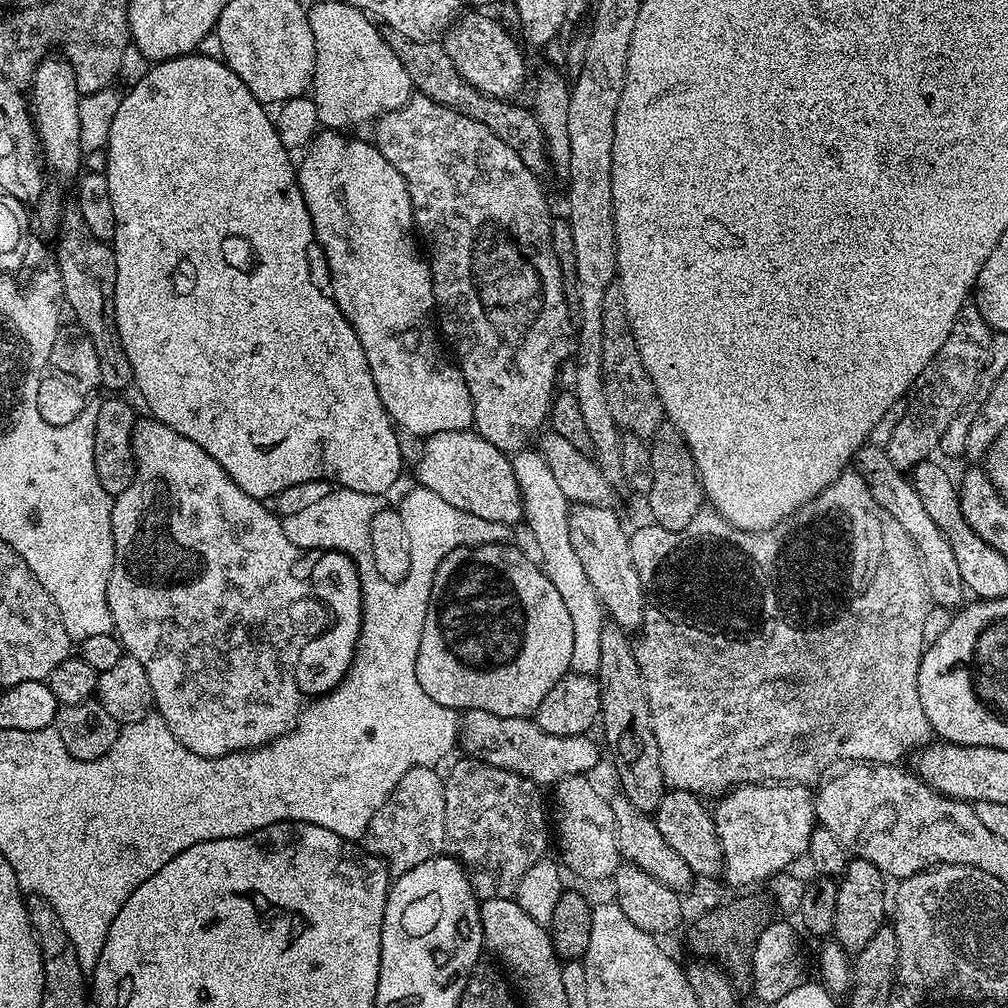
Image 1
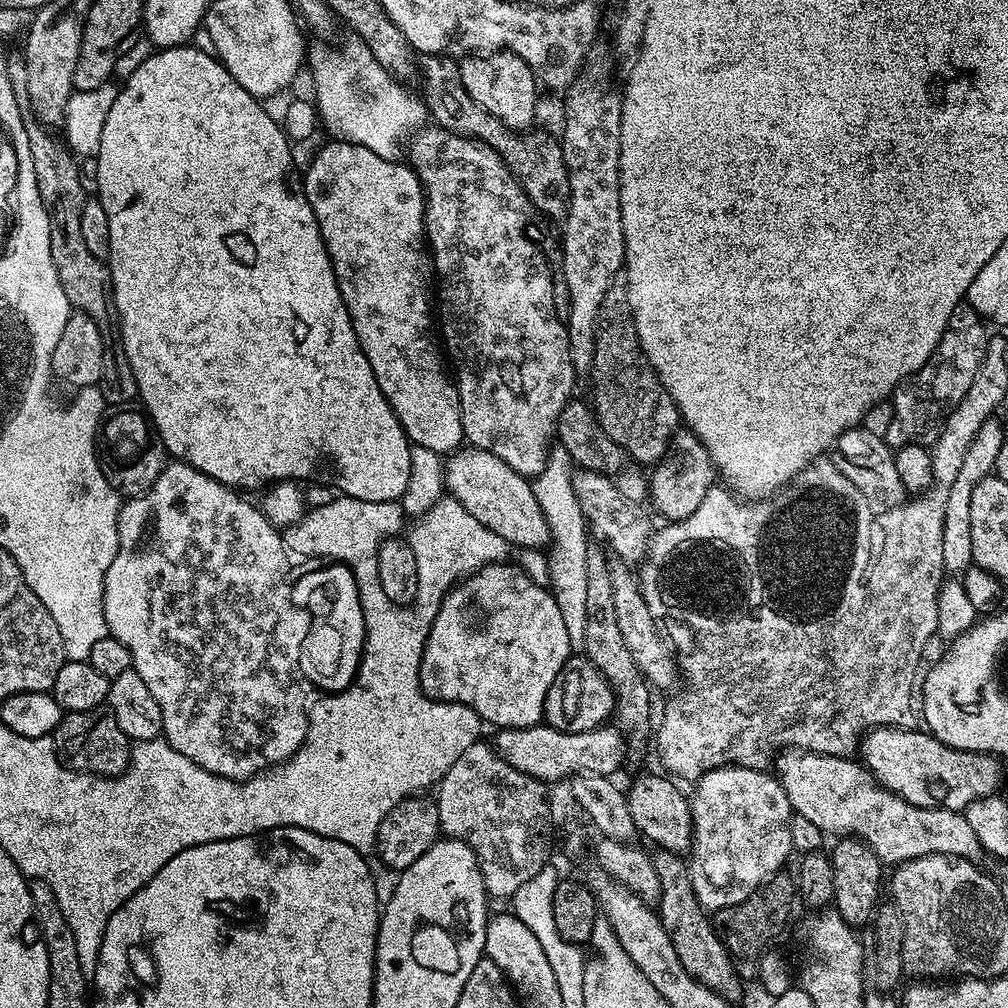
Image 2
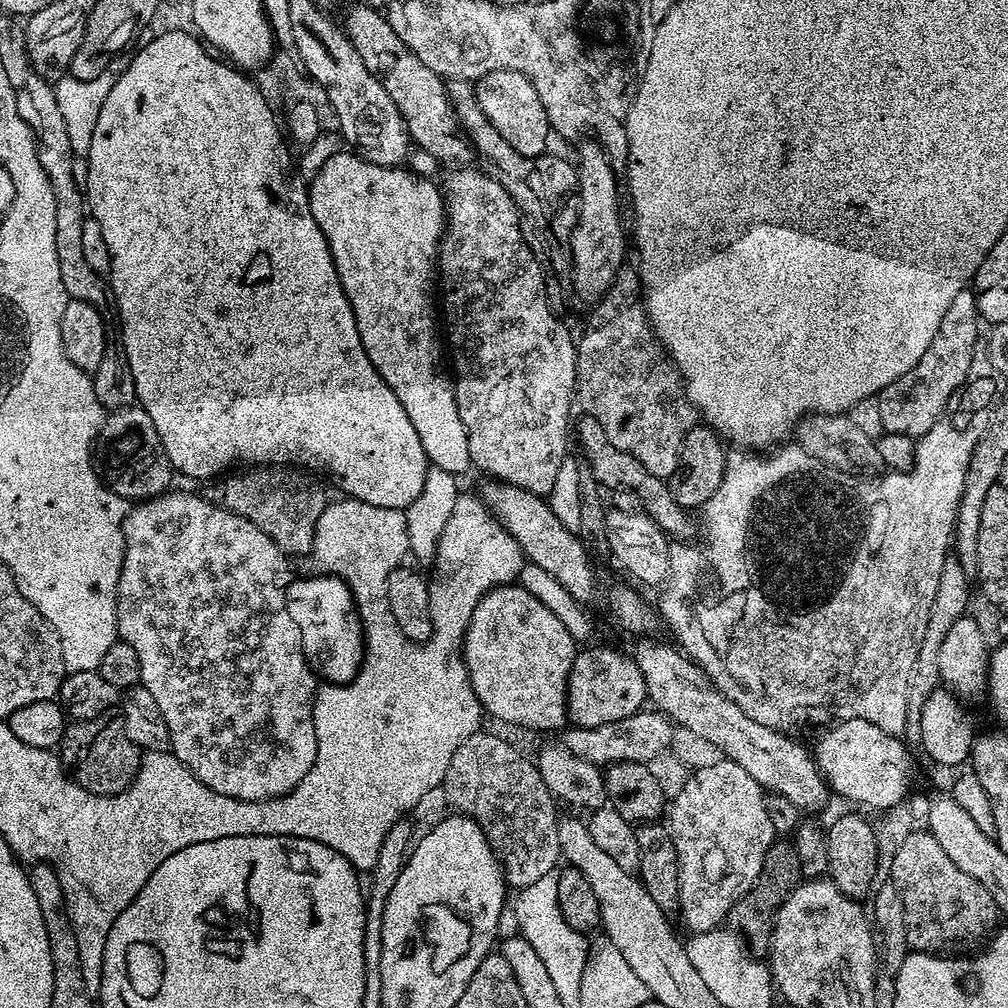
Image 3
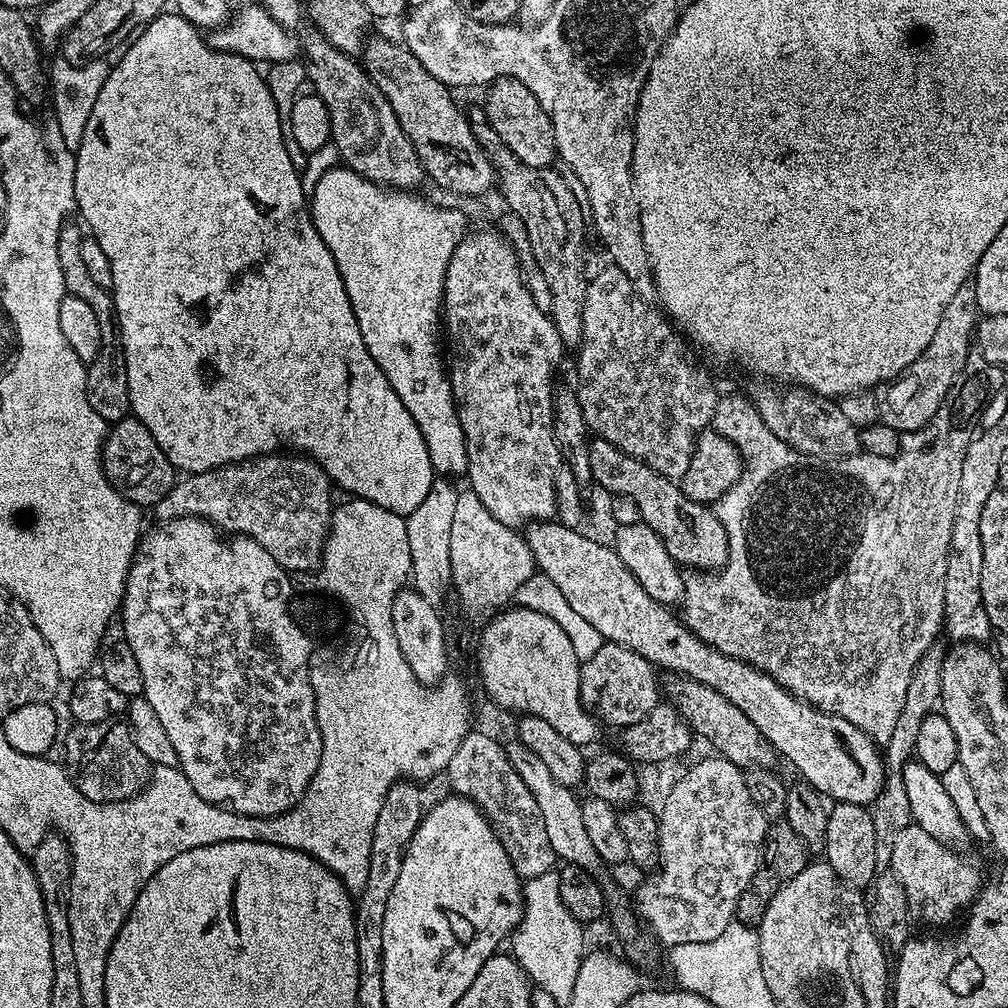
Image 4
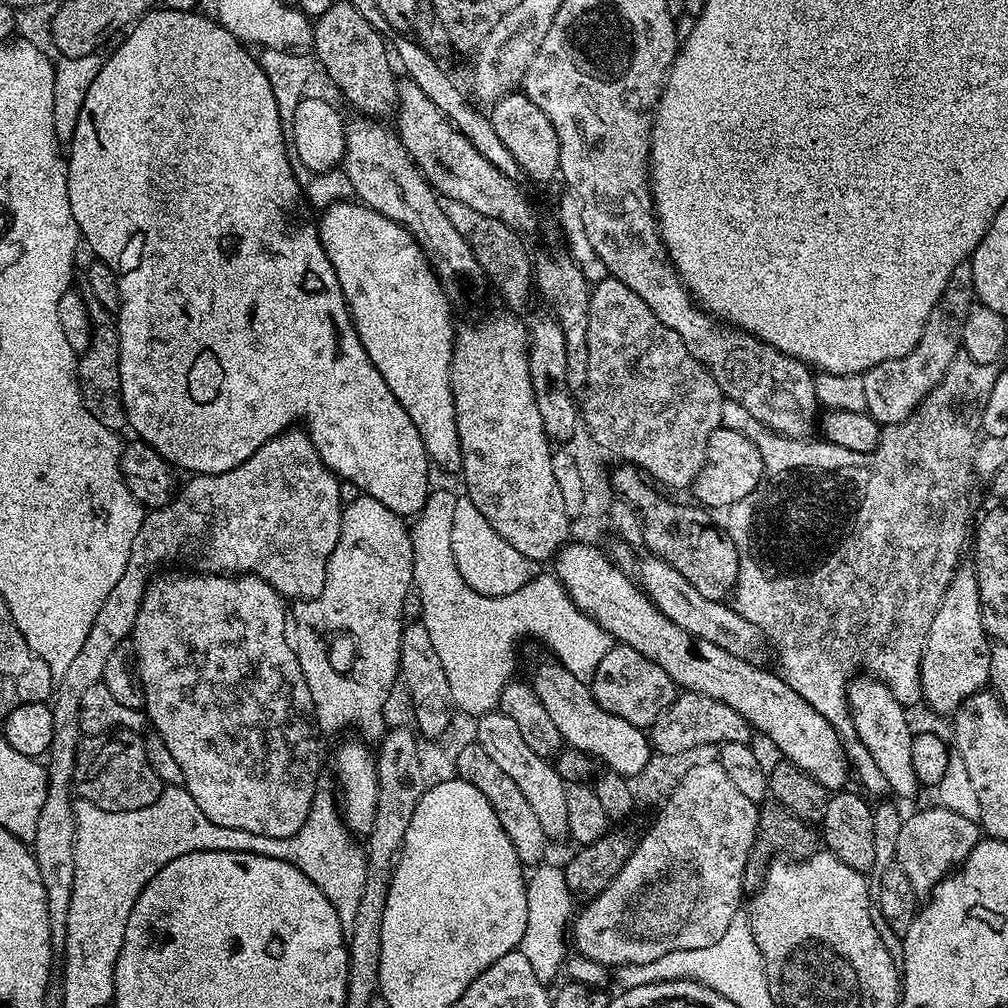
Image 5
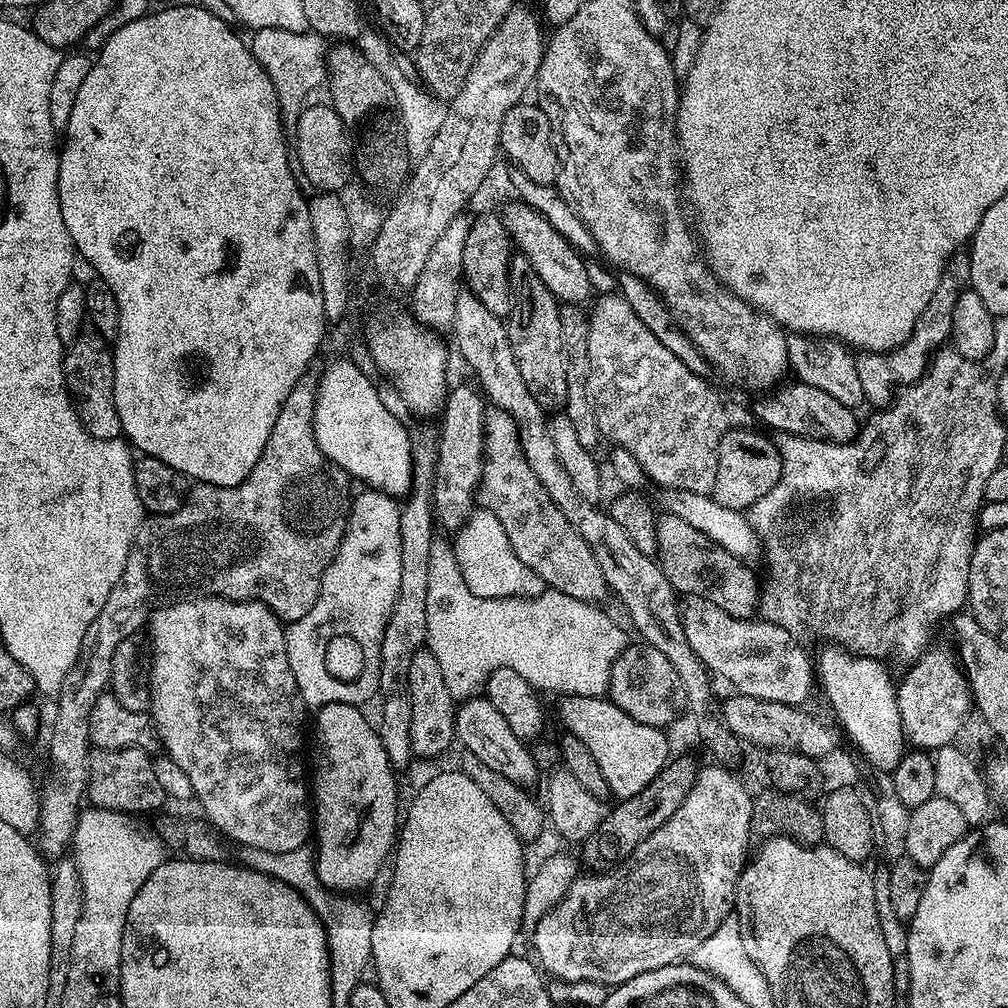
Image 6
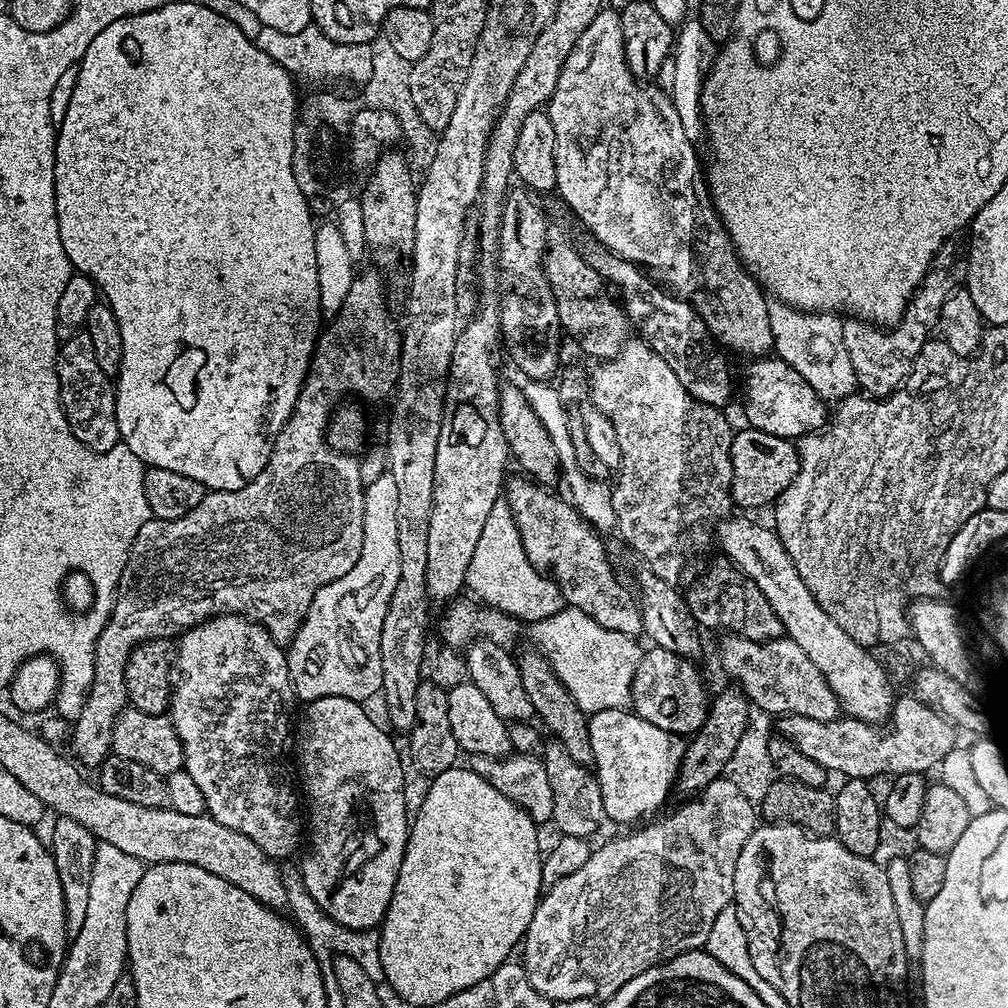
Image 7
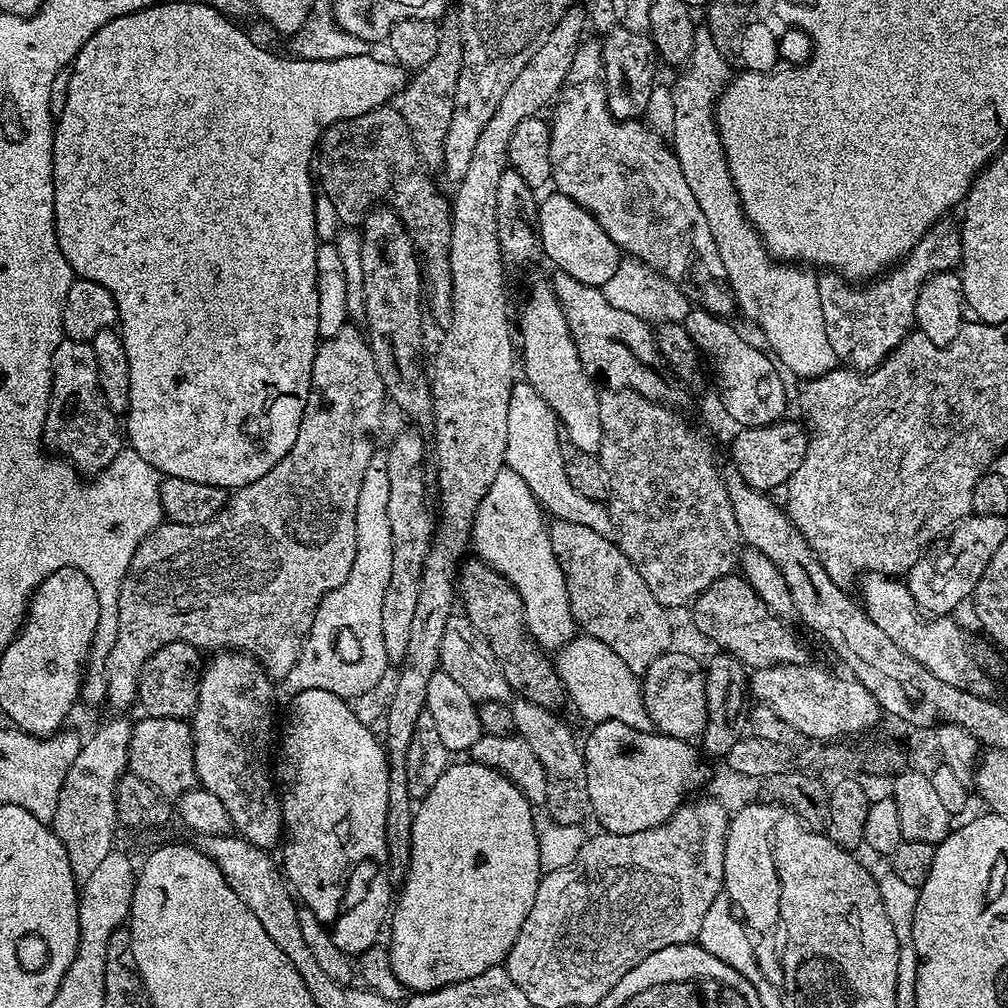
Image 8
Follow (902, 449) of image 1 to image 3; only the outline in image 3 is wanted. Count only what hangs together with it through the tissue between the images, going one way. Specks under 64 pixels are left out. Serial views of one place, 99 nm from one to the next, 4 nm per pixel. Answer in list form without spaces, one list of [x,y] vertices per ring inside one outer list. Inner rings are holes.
[[[965,290],[957,294],[954,302],[946,309],[942,317],[942,326],[938,334],[934,334],[934,342],[922,354],[922,358],[902,378],[890,382],[876,396],[878,407],[882,409],[882,426],[885,432],[894,434],[906,434],[913,438],[919,438],[938,422],[942,413],[948,410],[950,398],[956,395],[972,374],[974,355],[972,347],[980,336],[981,321],[976,311],[976,293]]]

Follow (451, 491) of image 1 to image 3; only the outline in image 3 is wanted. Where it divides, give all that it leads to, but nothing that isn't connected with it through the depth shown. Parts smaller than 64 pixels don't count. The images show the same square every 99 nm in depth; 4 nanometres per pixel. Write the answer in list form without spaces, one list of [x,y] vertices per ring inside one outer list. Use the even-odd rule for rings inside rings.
[[[489,479],[484,483],[488,484],[478,489],[480,499],[491,510],[496,521],[518,542],[524,551],[525,561],[554,574],[554,578],[558,578],[558,582],[570,590],[574,599],[588,602],[596,588],[596,572],[592,569],[593,557],[579,535],[562,526],[545,497],[536,496],[513,484],[503,484],[501,480]]]

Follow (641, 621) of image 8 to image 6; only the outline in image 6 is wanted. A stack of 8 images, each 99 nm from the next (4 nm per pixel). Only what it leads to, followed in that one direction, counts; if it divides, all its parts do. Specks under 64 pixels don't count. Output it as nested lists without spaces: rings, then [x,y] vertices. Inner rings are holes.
[[[489,407],[484,414],[484,465],[478,504],[502,522],[514,554],[518,554],[551,591],[570,594],[570,598],[594,605],[609,599],[610,589],[598,566],[598,558],[594,558],[588,543],[570,526],[566,514],[558,510],[534,470],[530,470],[520,448],[520,428],[501,408]]]

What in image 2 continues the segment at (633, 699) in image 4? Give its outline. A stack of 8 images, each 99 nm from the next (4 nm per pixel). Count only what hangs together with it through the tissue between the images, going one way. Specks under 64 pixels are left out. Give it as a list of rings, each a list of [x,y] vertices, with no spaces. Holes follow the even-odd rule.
[[[573,654],[558,670],[554,686],[546,694],[543,723],[563,732],[585,732],[601,727],[616,711],[616,699],[608,680],[583,654]]]

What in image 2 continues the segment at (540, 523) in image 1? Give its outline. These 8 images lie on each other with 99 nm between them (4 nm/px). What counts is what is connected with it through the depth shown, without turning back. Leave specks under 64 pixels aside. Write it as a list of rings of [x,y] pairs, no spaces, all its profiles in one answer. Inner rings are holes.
[[[559,442],[553,443],[549,448],[546,466],[539,475],[533,477],[531,486],[547,522],[549,550],[546,555],[550,566],[550,591],[558,602],[558,610],[562,613],[570,646],[574,652],[580,652],[584,649],[586,638],[586,554],[590,542],[586,540],[587,520],[582,514],[578,496],[573,488],[573,471],[574,465],[566,446]]]

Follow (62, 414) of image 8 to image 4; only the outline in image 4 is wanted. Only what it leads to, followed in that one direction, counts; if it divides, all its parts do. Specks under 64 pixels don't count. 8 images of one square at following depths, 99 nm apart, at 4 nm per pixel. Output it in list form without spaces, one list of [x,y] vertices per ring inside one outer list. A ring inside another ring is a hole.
[[[66,222],[58,236],[58,263],[62,265],[62,282],[64,291],[69,296],[82,298],[88,303],[102,330],[102,350],[96,360],[87,365],[88,370],[88,401],[94,406],[96,413],[106,422],[115,422],[124,419],[130,412],[130,390],[126,378],[126,366],[122,363],[122,349],[118,343],[118,325],[116,323],[116,304],[112,300],[111,291],[98,282],[88,273],[82,259],[82,238],[85,233],[78,225]]]

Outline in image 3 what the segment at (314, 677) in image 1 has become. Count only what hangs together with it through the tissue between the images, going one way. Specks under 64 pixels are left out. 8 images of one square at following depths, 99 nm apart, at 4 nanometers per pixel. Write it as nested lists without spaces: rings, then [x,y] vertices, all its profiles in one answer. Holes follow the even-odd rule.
[[[312,574],[310,578],[289,581],[284,591],[286,612],[296,621],[299,633],[302,634],[302,646],[308,665],[315,675],[331,684],[346,684],[360,671],[360,664],[364,658],[363,624],[356,612],[356,604],[352,600],[352,592],[344,580],[336,576]]]

